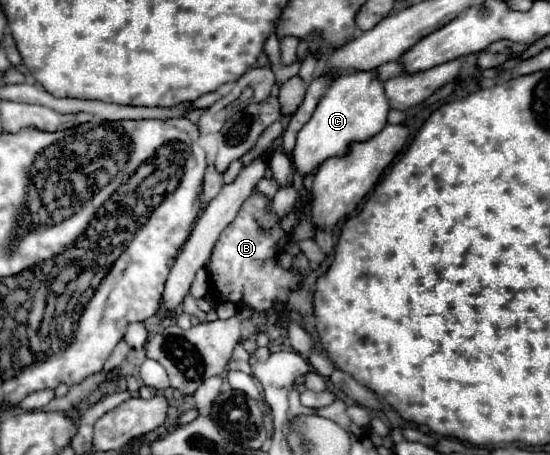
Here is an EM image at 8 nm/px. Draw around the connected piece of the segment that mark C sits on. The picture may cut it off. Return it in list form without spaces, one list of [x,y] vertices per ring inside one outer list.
[[[348,71],[336,75],[310,121],[298,131],[296,147],[292,151],[296,169],[302,175],[310,175],[316,171],[316,163],[320,163],[320,159],[328,159],[328,155],[340,155],[340,151],[344,151],[344,147],[356,139],[368,139],[368,135],[376,135],[376,131],[386,125],[388,109],[384,83],[378,79],[376,71]]]

